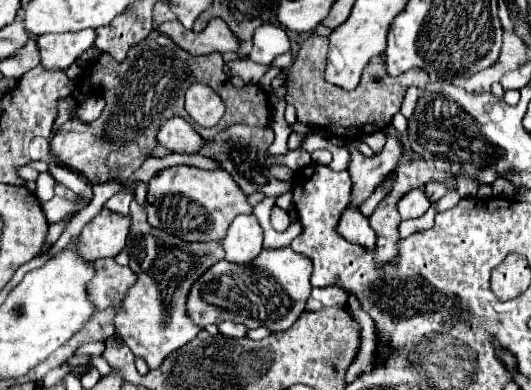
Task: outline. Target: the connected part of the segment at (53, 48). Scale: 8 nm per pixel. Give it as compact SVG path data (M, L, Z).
M79 30L67 34L45 34L37 38L39 64L45 70L67 70L87 48L93 46L95 32Z

